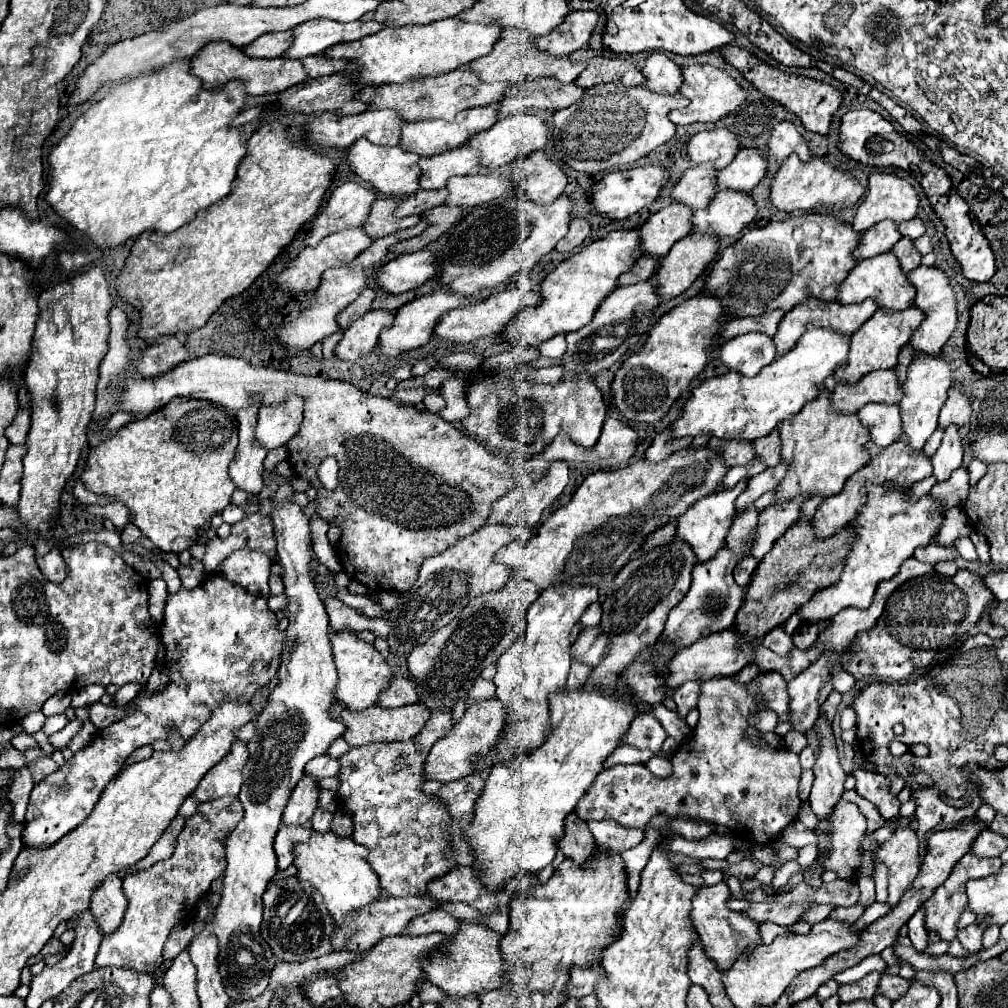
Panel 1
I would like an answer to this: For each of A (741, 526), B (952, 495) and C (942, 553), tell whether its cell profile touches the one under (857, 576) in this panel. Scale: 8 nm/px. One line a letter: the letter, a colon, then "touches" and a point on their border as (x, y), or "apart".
A: apart
B: touches (935, 504)
C: touches (918, 547)

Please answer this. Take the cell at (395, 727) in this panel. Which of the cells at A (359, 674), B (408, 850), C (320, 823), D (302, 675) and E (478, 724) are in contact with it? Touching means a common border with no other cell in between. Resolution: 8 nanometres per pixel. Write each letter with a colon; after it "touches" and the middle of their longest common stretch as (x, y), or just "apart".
A: touches (353, 710)
B: touches (395, 740)
C: apart
D: touches (336, 718)
E: apart

